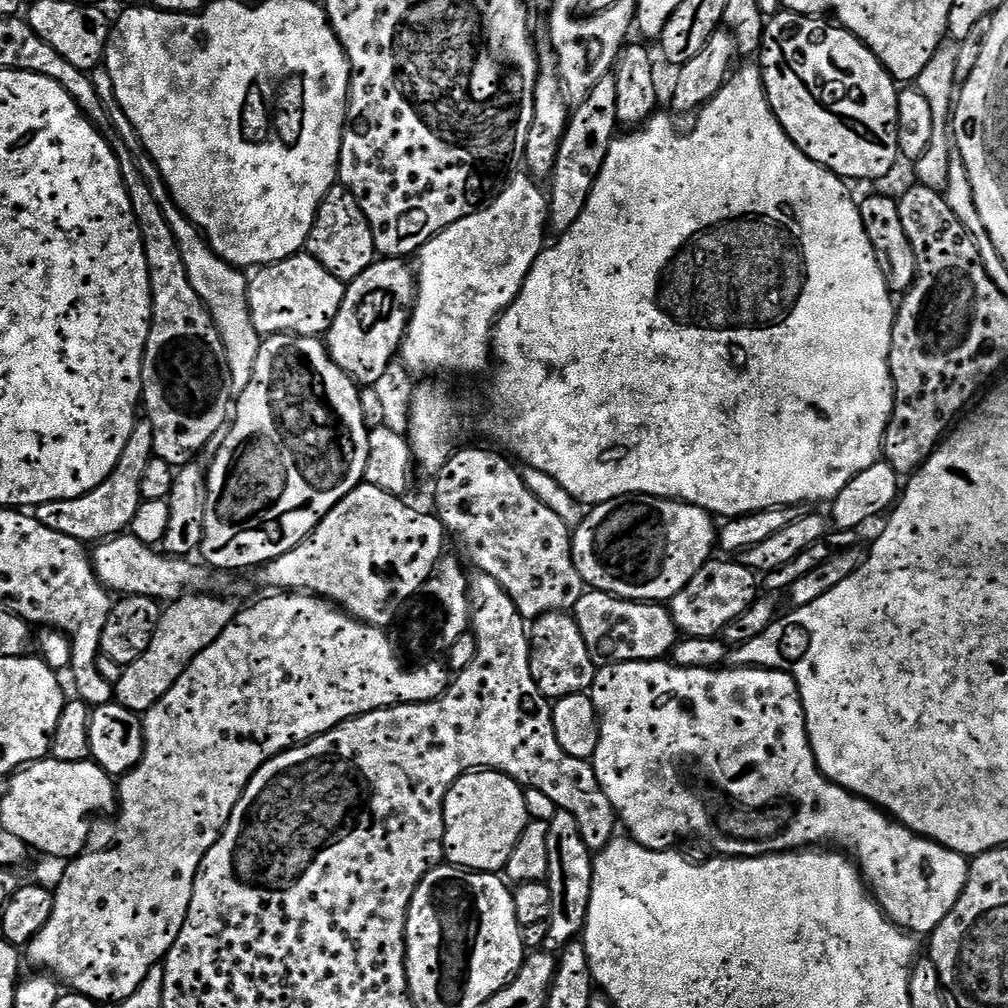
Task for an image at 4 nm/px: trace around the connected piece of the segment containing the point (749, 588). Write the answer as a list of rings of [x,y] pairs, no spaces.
[[[713,558],[704,563],[702,570],[698,570],[698,574],[694,574],[690,582],[686,582],[683,590],[674,594],[670,602],[670,611],[677,633],[703,640],[719,637],[724,628],[730,626],[734,618],[738,618],[738,614],[746,614],[748,607],[758,599],[757,573],[747,568],[739,559],[720,559],[724,560]]]

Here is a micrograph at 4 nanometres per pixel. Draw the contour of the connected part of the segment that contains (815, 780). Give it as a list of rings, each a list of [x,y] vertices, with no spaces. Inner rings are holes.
[[[667,659],[631,660],[625,664],[604,664],[596,673],[590,689],[590,695],[596,712],[600,716],[600,741],[598,750],[592,755],[591,765],[596,772],[598,782],[610,798],[610,806],[618,817],[619,823],[628,827],[627,835],[641,846],[652,852],[666,852],[677,847],[676,836],[697,836],[704,844],[713,848],[713,853],[721,857],[730,856],[769,856],[771,852],[794,852],[807,849],[809,846],[831,846],[836,850],[854,854],[854,859],[864,874],[864,882],[868,885],[871,895],[880,908],[903,928],[913,934],[931,934],[954,910],[954,902],[962,894],[968,877],[969,857],[958,854],[938,842],[928,840],[925,836],[917,836],[905,824],[892,819],[883,808],[877,808],[869,800],[863,800],[852,792],[838,786],[833,780],[827,780],[814,758],[814,750],[808,741],[808,727],[804,717],[804,703],[800,697],[798,686],[789,672],[773,672],[770,668],[738,668],[721,666],[715,670],[710,668],[680,668]]]

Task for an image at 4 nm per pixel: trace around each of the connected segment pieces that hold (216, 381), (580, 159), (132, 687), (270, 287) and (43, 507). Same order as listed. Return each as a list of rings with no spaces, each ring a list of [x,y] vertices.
[[[121,147],[118,155],[120,173],[130,194],[130,206],[142,234],[152,285],[152,325],[144,347],[142,404],[145,409],[148,407],[148,420],[152,423],[155,459],[183,466],[193,463],[195,452],[205,451],[226,417],[223,406],[233,403],[228,355],[208,307],[194,294],[194,286],[190,286],[190,278],[186,278],[178,238],[174,238],[174,230],[170,230],[162,206],[158,206],[150,186],[142,178],[132,151]]]
[[[609,74],[590,90],[590,94],[571,109],[568,117],[568,129],[560,143],[560,153],[556,166],[552,171],[550,183],[552,192],[548,196],[548,222],[551,231],[563,234],[570,230],[574,222],[582,214],[586,202],[590,198],[590,190],[594,190],[594,182],[606,162],[606,154],[613,140],[617,139],[618,125],[618,90],[615,75]]]
[[[189,594],[171,601],[161,611],[158,630],[150,638],[150,646],[138,662],[127,665],[114,685],[115,703],[126,706],[137,714],[149,712],[153,706],[182,678],[182,674],[230,626],[238,605],[232,600],[223,600],[220,594]]]
[[[297,254],[277,264],[267,265],[259,269],[248,282],[250,318],[254,322],[254,330],[258,330],[264,338],[285,334],[323,337],[330,330],[334,318],[338,318],[338,310],[344,301],[345,287],[345,281],[334,278],[334,274],[330,274],[330,270],[322,266],[322,262],[307,254]]]
[[[124,488],[121,492],[108,492],[109,490],[97,490],[87,492],[85,496],[79,496],[73,500],[59,500],[58,502],[46,502],[37,504],[34,515],[42,526],[50,526],[50,530],[58,530],[58,534],[66,534],[70,538],[81,542],[103,542],[127,533],[134,522],[134,514],[138,514],[140,505],[140,489]]]

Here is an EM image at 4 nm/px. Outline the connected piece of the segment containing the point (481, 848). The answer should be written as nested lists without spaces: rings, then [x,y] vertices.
[[[477,770],[460,776],[444,799],[444,855],[447,863],[458,868],[468,868],[471,872],[503,873],[508,866],[510,854],[514,854],[514,846],[518,846],[518,838],[530,823],[526,810],[525,789],[508,776],[491,770]]]

